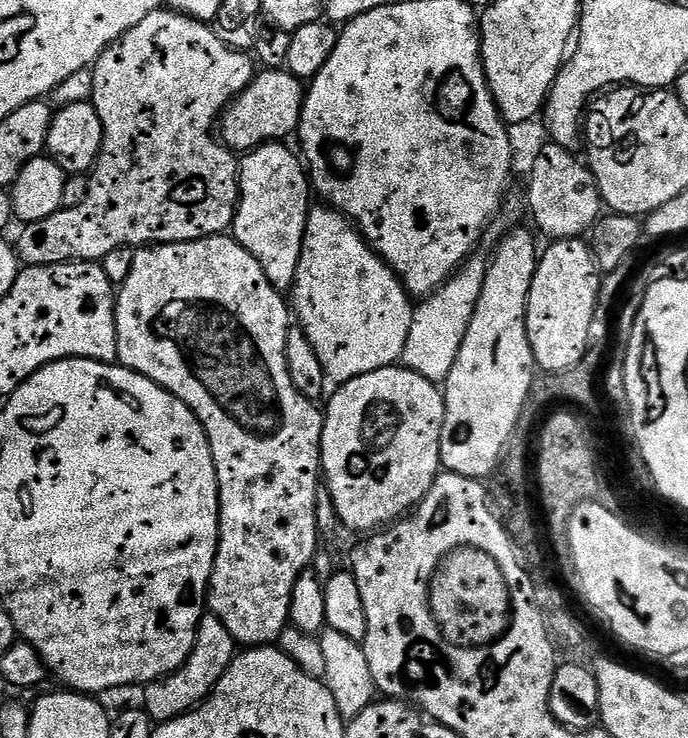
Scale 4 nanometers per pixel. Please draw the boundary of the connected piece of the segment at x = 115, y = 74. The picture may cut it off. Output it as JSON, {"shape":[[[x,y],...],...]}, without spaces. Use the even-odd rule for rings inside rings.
{"shape":[[[167,7],[146,14],[138,26],[109,44],[91,67],[94,90],[90,103],[98,110],[104,137],[86,198],[78,206],[50,214],[50,218],[24,224],[20,237],[14,240],[21,261],[28,266],[73,260],[100,262],[116,247],[181,244],[227,233],[236,219],[240,174],[232,149],[225,148],[213,132],[224,109],[252,81],[252,64],[247,51],[222,42],[205,21]]]}

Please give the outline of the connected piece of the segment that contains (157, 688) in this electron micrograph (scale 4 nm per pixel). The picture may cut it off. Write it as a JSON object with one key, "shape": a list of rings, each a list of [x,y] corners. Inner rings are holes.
{"shape":[[[205,614],[200,620],[200,629],[196,632],[196,641],[186,662],[177,672],[153,680],[143,689],[143,707],[153,721],[163,722],[184,716],[201,704],[214,690],[214,686],[226,674],[230,662],[238,655],[236,639],[226,630],[226,626],[215,614]]]}

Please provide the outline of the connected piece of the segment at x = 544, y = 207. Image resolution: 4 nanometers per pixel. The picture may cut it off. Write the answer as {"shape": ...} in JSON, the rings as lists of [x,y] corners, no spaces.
{"shape":[[[545,142],[540,153],[532,160],[532,177],[528,180],[531,223],[537,229],[540,227],[548,235],[549,241],[583,237],[602,215],[600,191],[592,176],[592,169],[576,154],[571,148]]]}

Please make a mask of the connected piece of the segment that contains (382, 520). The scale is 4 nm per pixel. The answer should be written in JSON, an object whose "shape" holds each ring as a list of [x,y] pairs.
{"shape":[[[393,366],[362,374],[335,389],[328,412],[323,413],[324,429],[320,439],[320,462],[326,487],[334,498],[339,523],[357,528],[360,534],[401,519],[413,511],[442,471],[440,439],[444,425],[444,394],[433,381],[403,366]]]}

